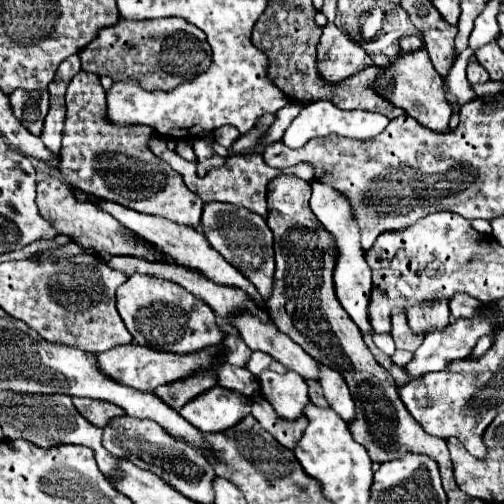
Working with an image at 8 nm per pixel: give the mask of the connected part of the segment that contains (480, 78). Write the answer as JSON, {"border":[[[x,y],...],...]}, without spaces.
{"border":[[[468,64],[466,72],[468,72],[468,80],[470,80],[472,84],[488,82],[488,80],[490,80],[490,78],[488,78],[488,74],[486,74],[486,70],[484,70],[480,64]]]}

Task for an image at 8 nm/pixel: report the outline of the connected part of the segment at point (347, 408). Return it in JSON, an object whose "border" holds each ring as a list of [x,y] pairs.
{"border":[[[320,366],[320,386],[324,390],[324,396],[326,400],[330,402],[332,410],[346,422],[352,422],[354,420],[354,400],[350,398],[350,392],[348,392],[348,386],[344,382],[344,378],[330,370],[330,368],[324,368]]]}

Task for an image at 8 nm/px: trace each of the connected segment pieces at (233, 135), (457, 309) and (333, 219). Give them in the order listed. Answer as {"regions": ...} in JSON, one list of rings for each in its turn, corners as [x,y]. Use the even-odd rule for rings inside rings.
{"regions":[[[[222,126],[222,128],[214,130],[214,138],[216,138],[216,142],[222,144],[222,146],[226,146],[226,148],[230,148],[230,144],[232,144],[238,136],[240,136],[238,130],[234,130],[232,126]]],[[[456,294],[450,300],[450,312],[454,318],[470,318],[470,314],[478,314],[482,306],[486,306],[486,302],[482,304],[476,298],[470,298],[468,294]]],[[[312,182],[312,200],[310,208],[316,214],[316,218],[322,222],[322,226],[334,236],[336,246],[338,246],[338,262],[334,268],[334,286],[336,286],[336,296],[342,304],[342,308],[350,314],[350,318],[356,322],[356,326],[366,332],[374,334],[370,326],[370,316],[368,316],[368,304],[370,304],[370,290],[372,290],[372,280],[370,280],[370,266],[364,260],[364,250],[358,242],[358,224],[354,222],[352,208],[348,200],[338,194],[334,188]]]]}

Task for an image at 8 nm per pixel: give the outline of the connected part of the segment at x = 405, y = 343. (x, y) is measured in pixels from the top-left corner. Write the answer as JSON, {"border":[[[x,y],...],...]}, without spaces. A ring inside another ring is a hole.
{"border":[[[394,308],[394,312],[392,312],[392,332],[390,332],[390,336],[394,338],[396,348],[410,350],[410,352],[414,352],[422,342],[422,336],[412,334],[412,330],[408,328],[406,314],[400,308]]]}

